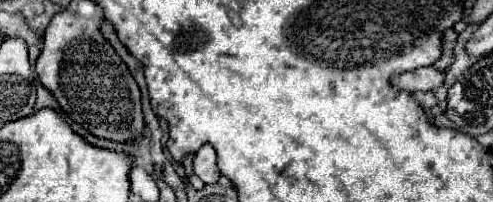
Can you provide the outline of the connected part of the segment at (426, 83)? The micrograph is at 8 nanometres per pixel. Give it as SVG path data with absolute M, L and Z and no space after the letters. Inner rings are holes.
M421 67L421 69L413 69L413 71L391 77L391 85L407 93L431 91L441 83L443 83L443 71L437 71L433 67Z

